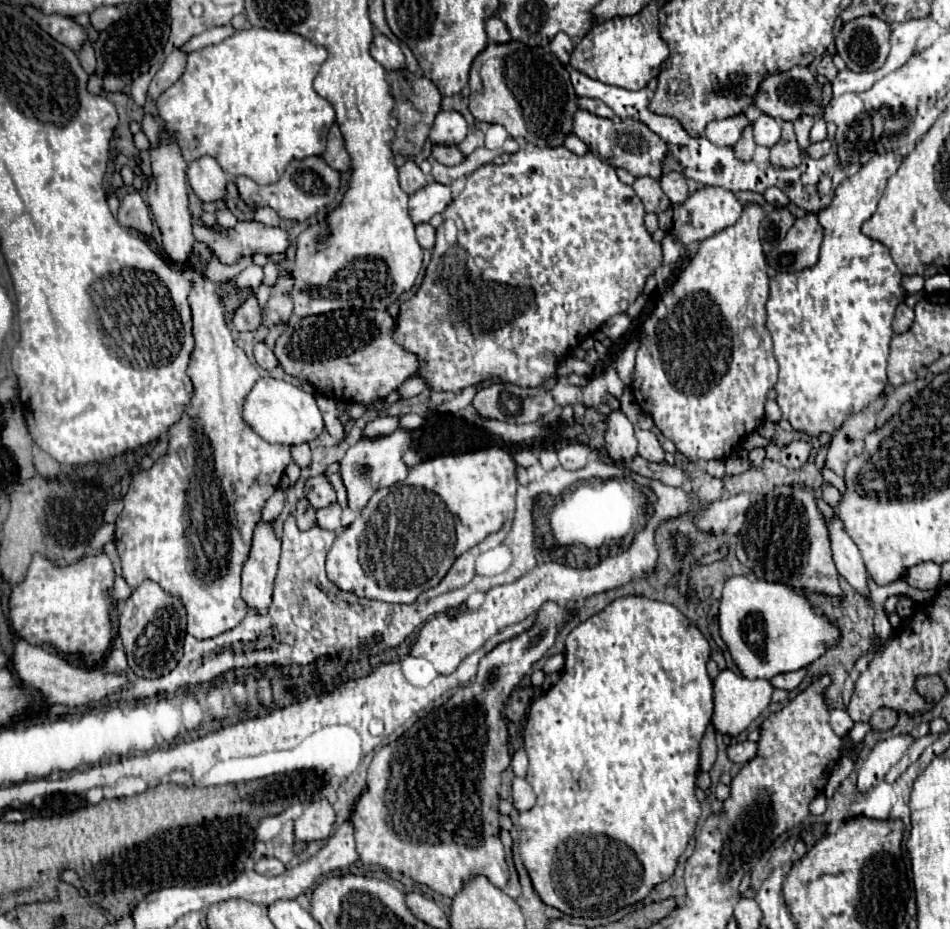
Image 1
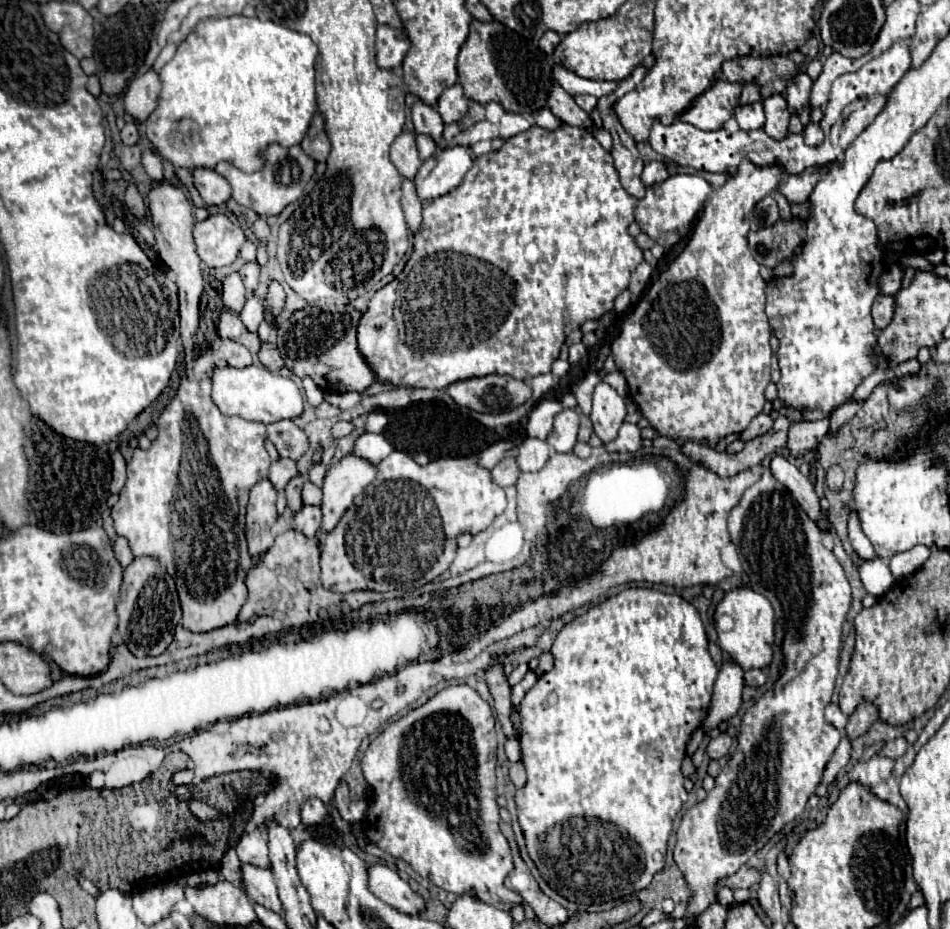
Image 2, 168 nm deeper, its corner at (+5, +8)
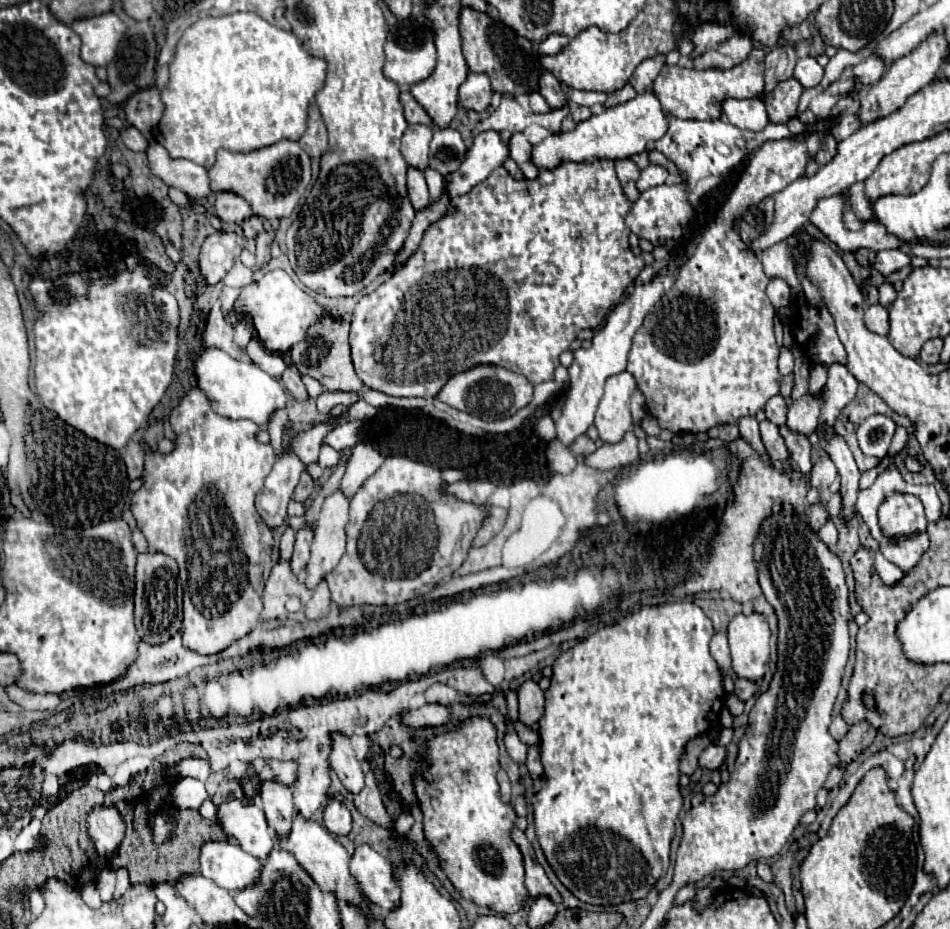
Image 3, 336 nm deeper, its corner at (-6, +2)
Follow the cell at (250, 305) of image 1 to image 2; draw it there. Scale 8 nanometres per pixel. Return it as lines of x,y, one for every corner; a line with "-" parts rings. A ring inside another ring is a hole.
257,262
245,264
245,266
239,270
239,274
241,274
241,278
243,278
243,284
245,284
245,288
247,288
247,294
253,294
253,290
255,290
257,284
259,284
259,266
257,266

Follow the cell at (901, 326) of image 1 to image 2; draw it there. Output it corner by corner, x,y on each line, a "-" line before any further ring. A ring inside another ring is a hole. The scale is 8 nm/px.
879,294
873,302
873,322
879,330
887,328
895,316
895,298
887,294

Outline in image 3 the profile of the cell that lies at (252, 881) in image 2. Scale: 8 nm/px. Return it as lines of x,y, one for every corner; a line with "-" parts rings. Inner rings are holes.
206,842
200,848
200,874
230,892
250,886
260,876
260,862
230,842

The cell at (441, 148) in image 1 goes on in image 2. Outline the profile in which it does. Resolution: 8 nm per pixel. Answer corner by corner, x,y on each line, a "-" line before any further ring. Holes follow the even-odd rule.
415,102
415,106
411,108
411,114
413,114
415,132
431,136
439,144
443,138
443,120
437,114
437,110
425,102

